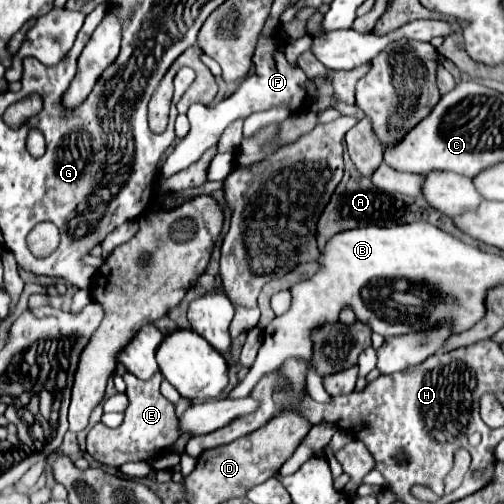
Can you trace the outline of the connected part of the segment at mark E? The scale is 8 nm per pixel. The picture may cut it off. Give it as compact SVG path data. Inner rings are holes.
M131 373L123 375L127 383L127 395L129 395L129 407L125 411L125 419L117 429L107 429L101 422L97 423L89 435L87 435L87 453L93 455L99 463L111 467L121 467L127 461L147 461L153 459L157 453L163 453L175 445L175 441L181 435L179 419L175 415L173 403L169 403L161 391L161 381L143 383Z

